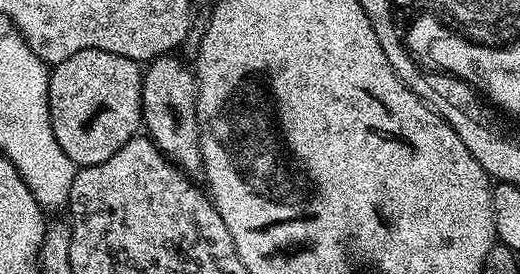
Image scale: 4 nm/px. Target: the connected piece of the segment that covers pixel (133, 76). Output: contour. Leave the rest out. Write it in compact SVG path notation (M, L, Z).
M81 49L73 57L54 64L49 71L49 117L57 145L73 161L76 168L92 167L109 161L125 141L140 134L143 121L143 71L136 60L105 53L105 49Z

